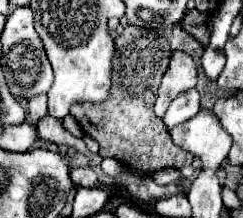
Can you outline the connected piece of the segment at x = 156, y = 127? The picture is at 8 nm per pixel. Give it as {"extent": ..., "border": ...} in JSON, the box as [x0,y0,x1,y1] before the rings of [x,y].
{"extent":[71,26,193,174],"border":[[[127,26],[115,38],[115,46],[117,46],[119,52],[115,52],[115,58],[113,58],[113,90],[111,90],[109,100],[99,104],[99,106],[95,106],[95,104],[75,104],[71,108],[71,116],[75,116],[75,120],[79,122],[79,126],[83,128],[83,132],[87,136],[91,136],[93,140],[99,142],[99,146],[101,146],[99,154],[103,158],[115,158],[131,170],[137,170],[137,172],[143,172],[143,174],[153,174],[153,172],[157,172],[161,168],[169,168],[169,166],[173,166],[173,168],[189,166],[193,162],[193,154],[189,154],[183,148],[173,144],[173,140],[169,136],[169,130],[165,128],[163,120],[157,118],[155,112],[153,112],[153,104],[155,104],[155,98],[157,98],[157,88],[159,88],[163,72],[167,70],[169,56],[171,56],[171,48],[169,48],[165,36],[161,36],[159,32],[153,32],[153,30],[149,32],[149,30],[141,30],[137,26]]]}

